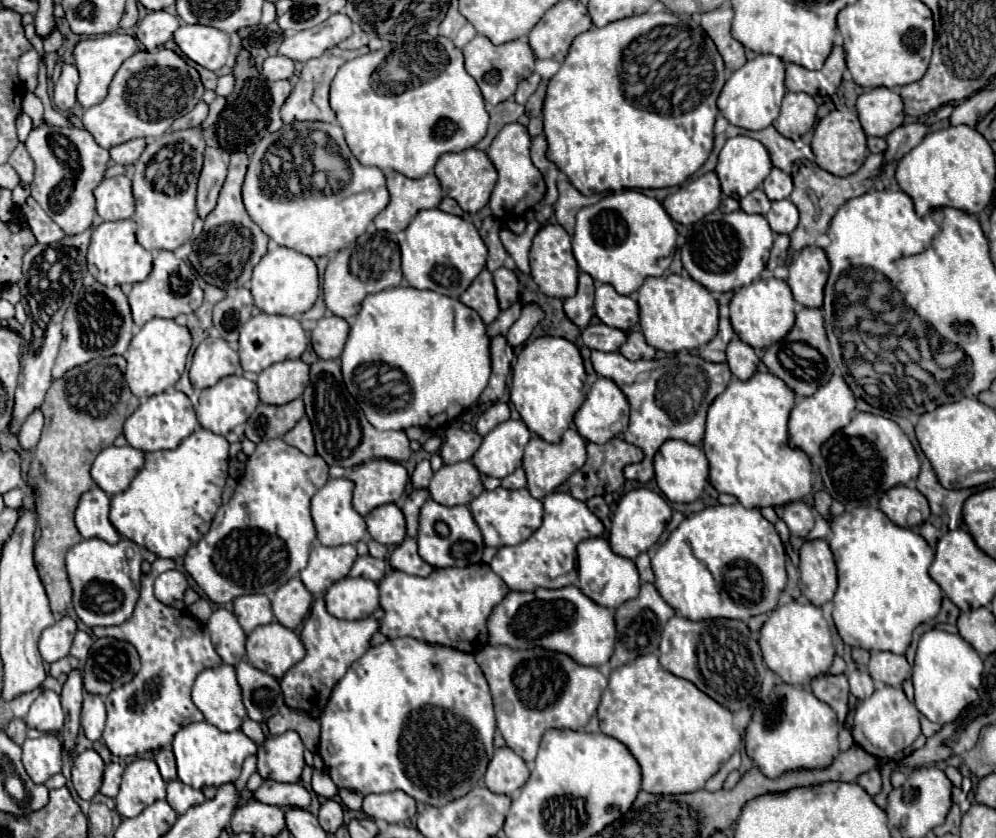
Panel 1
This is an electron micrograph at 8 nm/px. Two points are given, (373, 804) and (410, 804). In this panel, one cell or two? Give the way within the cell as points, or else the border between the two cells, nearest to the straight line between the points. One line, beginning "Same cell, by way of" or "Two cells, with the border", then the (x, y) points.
Same cell, by way of (391, 808)

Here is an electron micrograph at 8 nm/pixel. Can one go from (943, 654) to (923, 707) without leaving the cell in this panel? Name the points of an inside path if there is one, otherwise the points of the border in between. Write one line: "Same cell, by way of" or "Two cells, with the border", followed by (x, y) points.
Same cell, by way of (932, 681)

